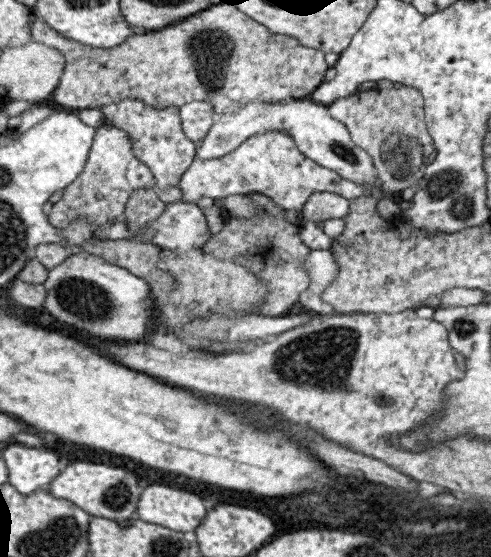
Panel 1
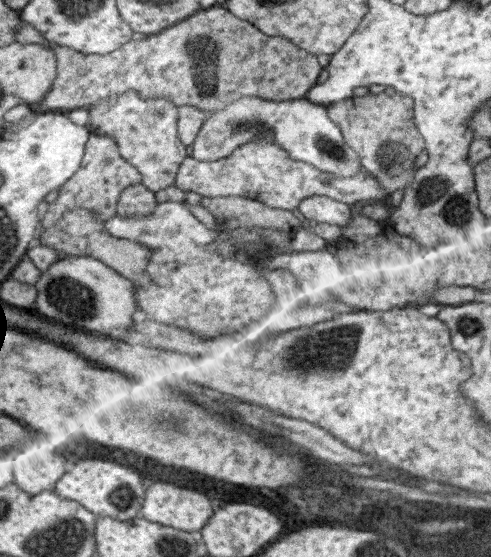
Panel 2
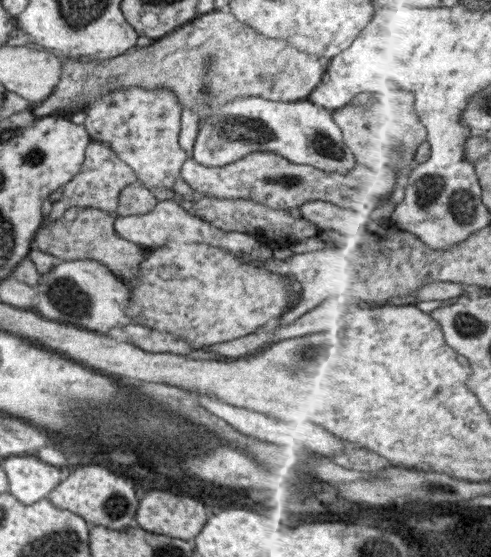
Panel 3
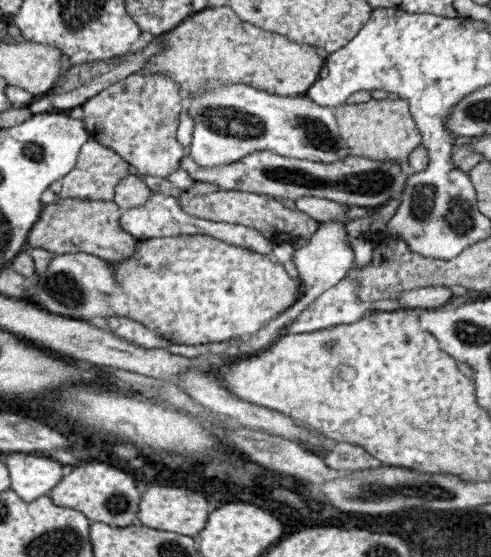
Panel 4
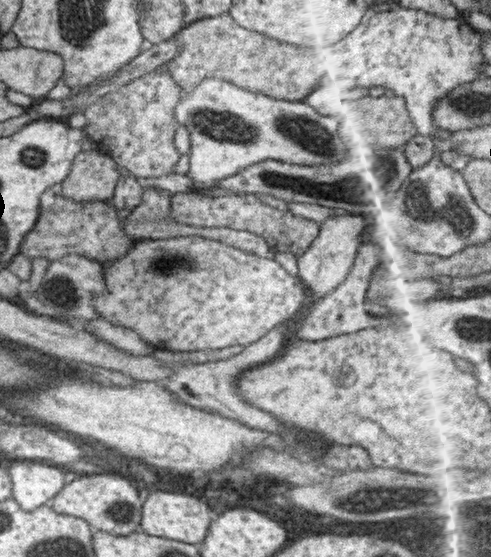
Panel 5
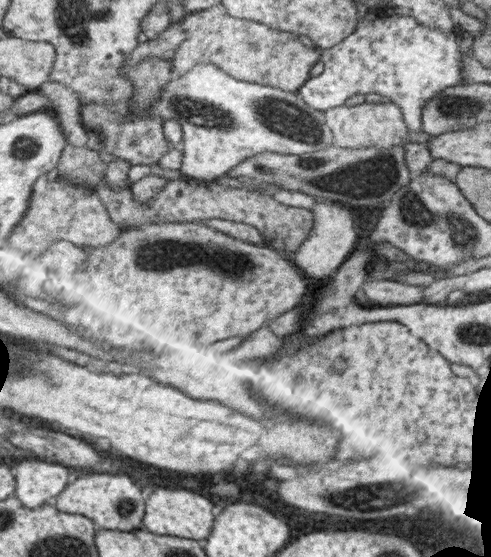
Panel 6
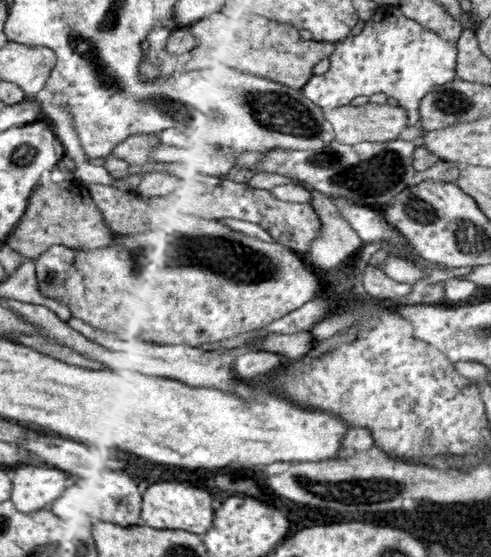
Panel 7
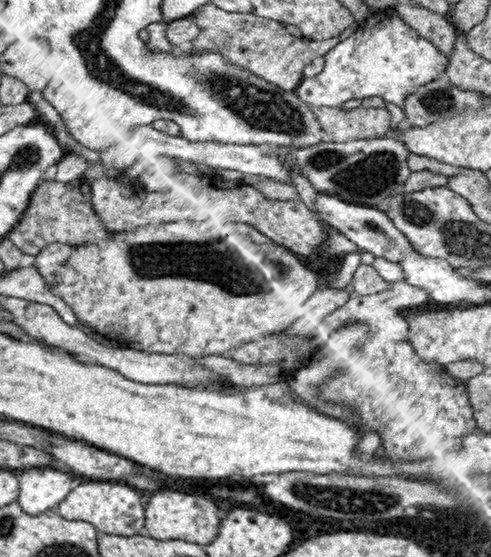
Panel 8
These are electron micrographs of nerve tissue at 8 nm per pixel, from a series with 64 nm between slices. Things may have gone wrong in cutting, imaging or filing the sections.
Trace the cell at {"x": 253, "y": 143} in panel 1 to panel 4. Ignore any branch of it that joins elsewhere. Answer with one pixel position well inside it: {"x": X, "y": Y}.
{"x": 355, "y": 182}

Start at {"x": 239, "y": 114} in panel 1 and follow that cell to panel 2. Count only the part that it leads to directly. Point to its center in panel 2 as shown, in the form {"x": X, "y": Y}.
{"x": 302, "y": 129}

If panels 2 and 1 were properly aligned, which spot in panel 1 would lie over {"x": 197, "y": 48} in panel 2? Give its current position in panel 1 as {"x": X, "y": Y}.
{"x": 202, "y": 46}

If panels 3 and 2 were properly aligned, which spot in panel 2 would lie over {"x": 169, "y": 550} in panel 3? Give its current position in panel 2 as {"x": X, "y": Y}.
{"x": 175, "y": 543}

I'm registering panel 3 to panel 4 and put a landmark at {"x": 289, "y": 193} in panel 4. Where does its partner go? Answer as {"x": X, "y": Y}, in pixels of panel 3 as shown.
{"x": 288, "y": 198}

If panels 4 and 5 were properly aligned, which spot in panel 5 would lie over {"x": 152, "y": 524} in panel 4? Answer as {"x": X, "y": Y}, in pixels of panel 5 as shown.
{"x": 153, "y": 530}

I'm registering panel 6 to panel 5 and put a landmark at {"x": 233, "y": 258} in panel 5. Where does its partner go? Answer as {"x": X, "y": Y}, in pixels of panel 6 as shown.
{"x": 228, "y": 250}

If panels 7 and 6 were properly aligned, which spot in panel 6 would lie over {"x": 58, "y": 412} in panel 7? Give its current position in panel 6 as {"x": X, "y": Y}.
{"x": 64, "y": 409}

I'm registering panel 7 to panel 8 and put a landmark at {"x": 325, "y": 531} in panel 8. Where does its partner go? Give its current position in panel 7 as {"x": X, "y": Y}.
{"x": 323, "y": 522}

